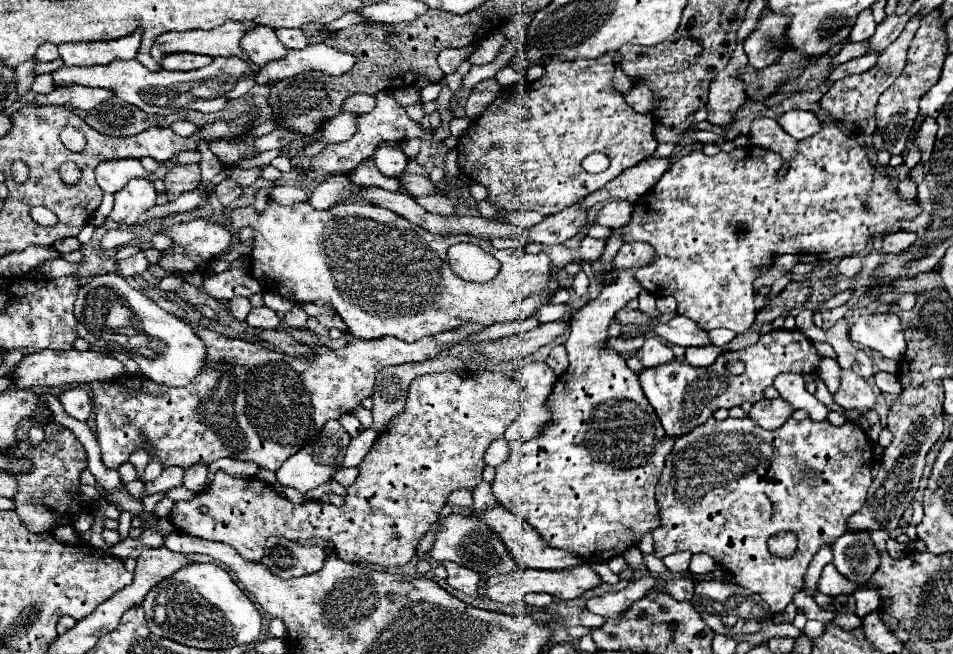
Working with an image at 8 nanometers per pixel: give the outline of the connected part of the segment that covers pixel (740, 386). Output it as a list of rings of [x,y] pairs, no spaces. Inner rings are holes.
[[[772,331],[766,335],[760,335],[760,339],[740,351],[726,351],[722,353],[716,363],[710,367],[692,367],[686,361],[672,361],[664,363],[660,367],[644,369],[640,373],[640,383],[644,389],[644,395],[648,397],[650,405],[654,407],[664,431],[668,437],[680,437],[692,431],[698,425],[706,423],[706,409],[710,415],[718,411],[720,407],[732,409],[736,405],[742,405],[744,401],[758,403],[762,399],[762,393],[766,387],[770,387],[780,373],[818,373],[820,379],[830,389],[830,395],[834,395],[840,387],[840,365],[834,359],[822,359],[814,345],[804,337],[804,333],[796,331]],[[730,359],[740,359],[746,365],[746,371],[738,377],[732,377],[726,371],[726,363]]]

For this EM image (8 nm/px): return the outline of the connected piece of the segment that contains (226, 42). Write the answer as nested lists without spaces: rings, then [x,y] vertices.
[[[226,21],[224,25],[208,31],[192,29],[184,33],[162,33],[154,39],[150,55],[156,61],[162,61],[162,57],[168,53],[202,53],[210,57],[236,55],[248,59],[248,55],[244,55],[244,49],[240,47],[240,39],[254,25],[256,23]]]

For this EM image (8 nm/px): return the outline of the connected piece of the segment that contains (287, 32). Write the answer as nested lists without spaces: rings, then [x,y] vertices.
[[[278,29],[276,31],[280,43],[288,49],[304,49],[308,47],[308,39],[302,33],[302,29]]]

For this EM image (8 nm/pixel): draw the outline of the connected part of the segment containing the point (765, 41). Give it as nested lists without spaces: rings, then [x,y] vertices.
[[[766,11],[752,33],[744,39],[744,53],[754,67],[768,67],[774,63],[788,45],[784,43],[784,31],[788,29],[788,19],[776,15],[774,11]]]

